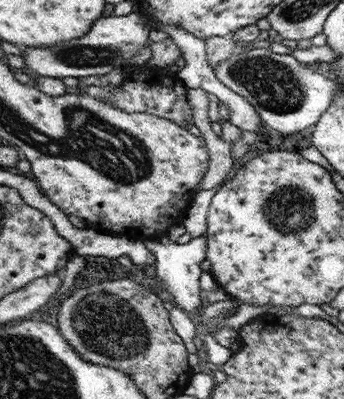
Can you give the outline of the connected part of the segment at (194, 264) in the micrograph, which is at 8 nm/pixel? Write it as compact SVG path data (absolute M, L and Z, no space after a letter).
M205 235L192 238L186 244L173 243L167 236L144 240L146 247L156 258L151 272L167 289L170 301L186 313L196 313L202 308L202 295L200 278L203 274L200 263L207 259L208 239Z

